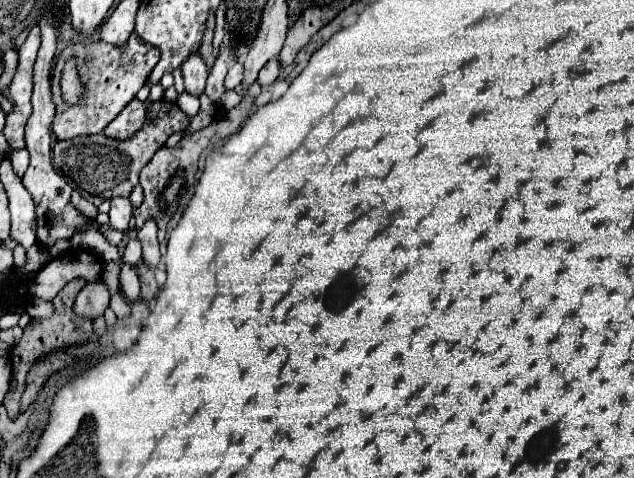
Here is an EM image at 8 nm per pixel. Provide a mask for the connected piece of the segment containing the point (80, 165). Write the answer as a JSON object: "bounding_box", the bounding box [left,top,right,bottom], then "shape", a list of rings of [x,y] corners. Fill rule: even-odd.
{"bounding_box":[57,101,189,199],"shape":[[[157,101],[147,107],[147,121],[129,141],[113,141],[103,133],[89,137],[75,137],[73,141],[57,141],[57,167],[83,191],[101,199],[129,197],[133,187],[139,183],[139,171],[151,161],[153,153],[159,151],[169,135],[185,131],[189,117],[177,107],[177,103]]]}

